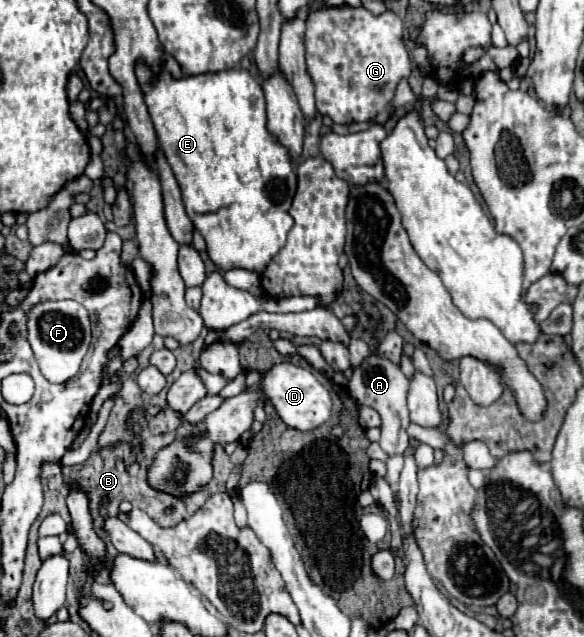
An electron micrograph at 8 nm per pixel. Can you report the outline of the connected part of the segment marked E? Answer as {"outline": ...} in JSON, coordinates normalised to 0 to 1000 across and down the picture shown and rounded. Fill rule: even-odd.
{"outline":[[[235,99],[235,124],[269,206],[272,234],[310,294],[324,344],[354,381],[358,407],[375,425],[423,422],[450,429],[464,407],[485,391],[488,372],[502,356],[495,325],[509,294],[509,275],[502,268],[495,237],[478,228],[454,199],[450,140],[420,108],[351,115],[303,127],[289,111],[276,111],[276,118],[265,121],[248,99]]]}

